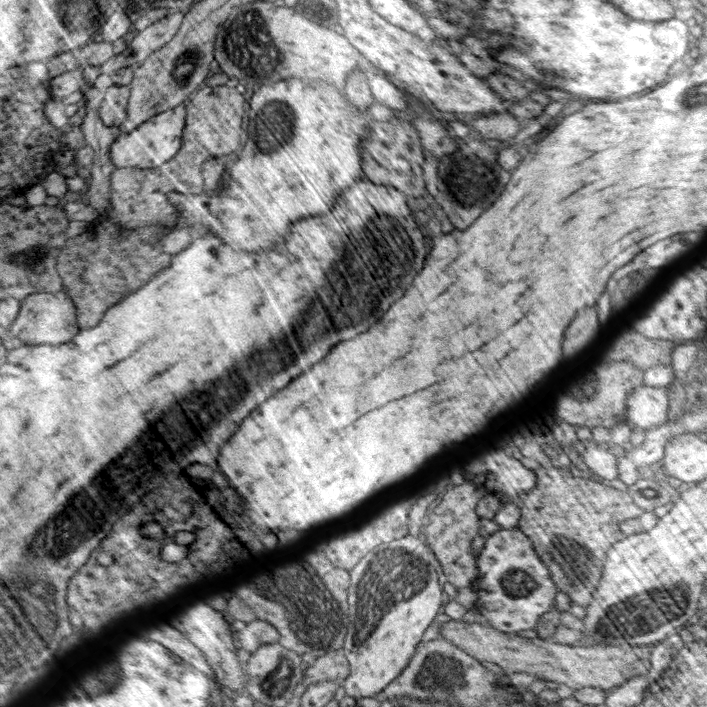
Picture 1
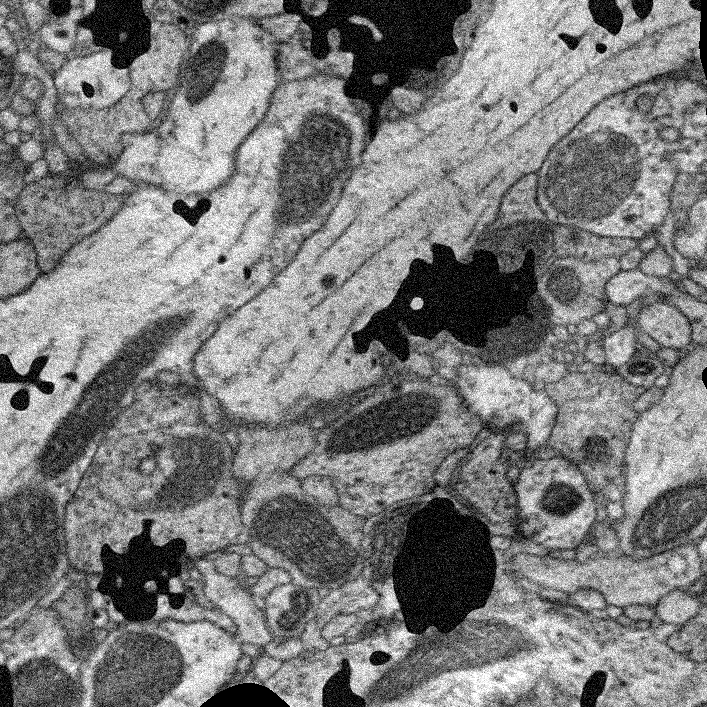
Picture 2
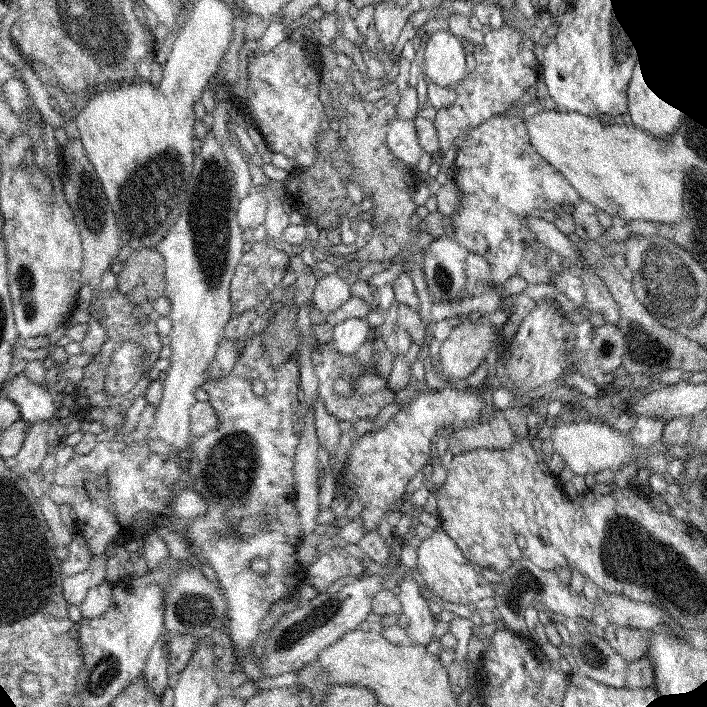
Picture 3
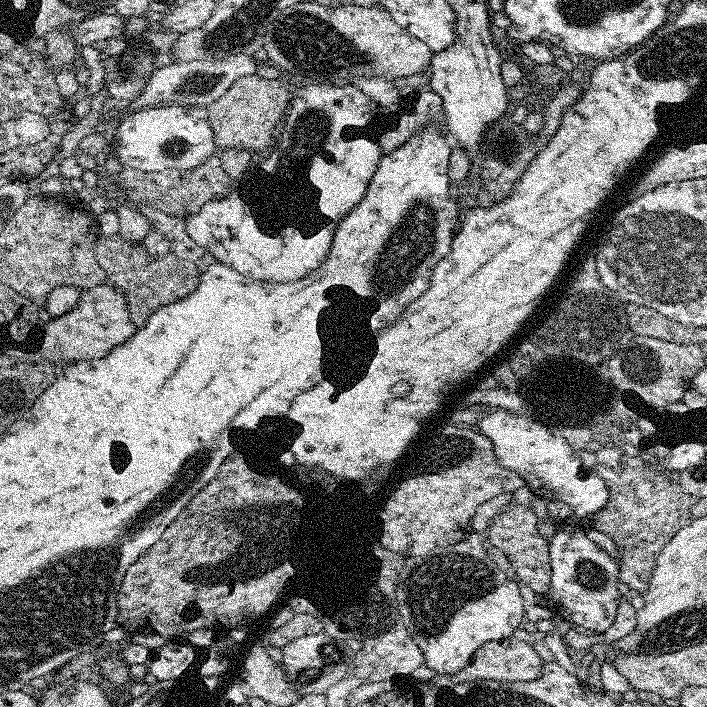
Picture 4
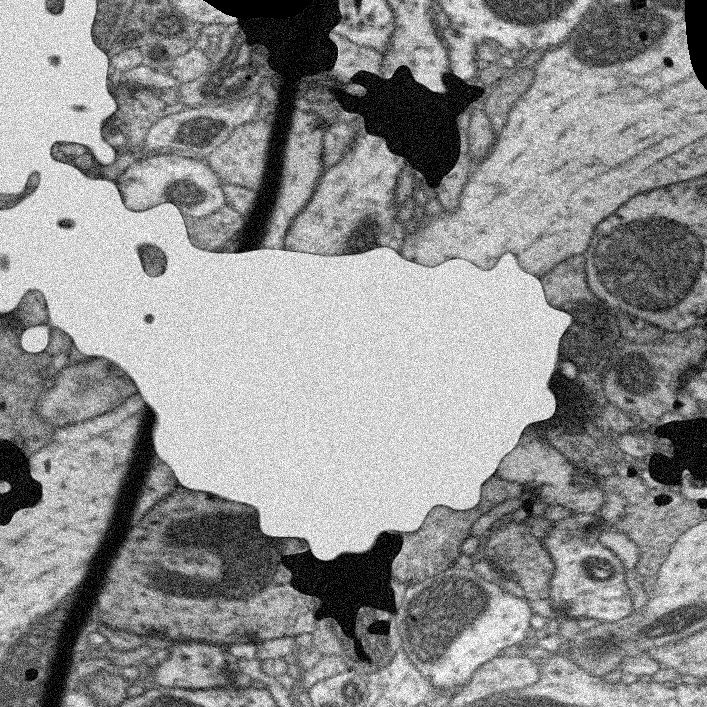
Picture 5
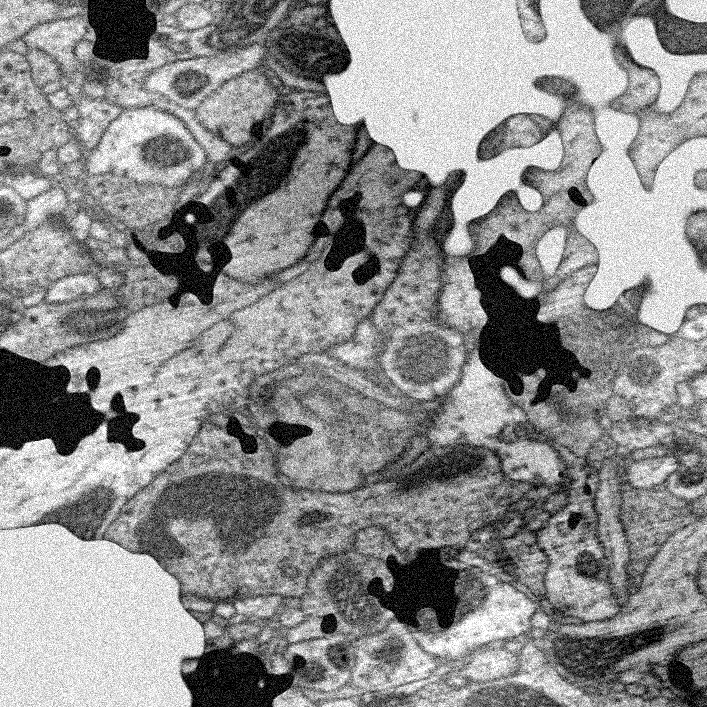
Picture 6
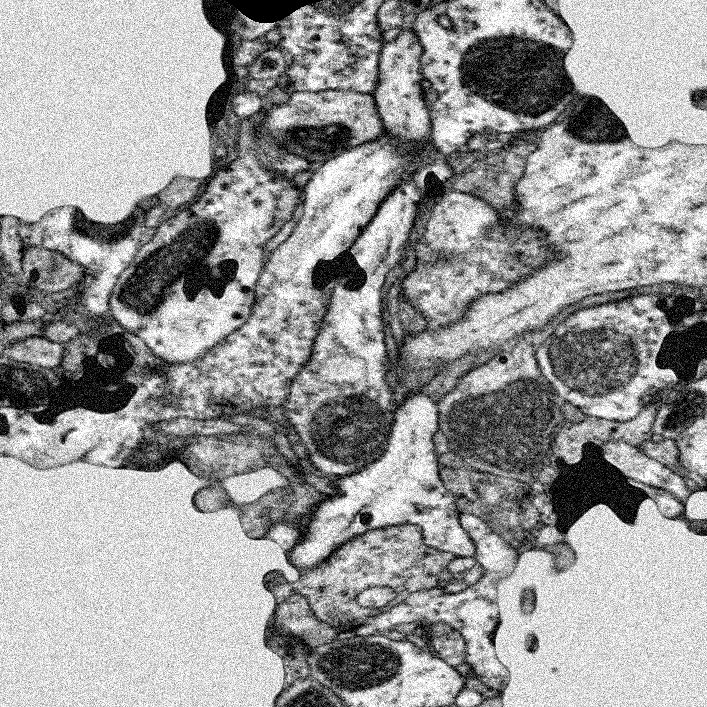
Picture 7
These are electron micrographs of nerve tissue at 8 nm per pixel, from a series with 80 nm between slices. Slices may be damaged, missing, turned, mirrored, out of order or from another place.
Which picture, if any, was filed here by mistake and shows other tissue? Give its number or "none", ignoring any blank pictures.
3

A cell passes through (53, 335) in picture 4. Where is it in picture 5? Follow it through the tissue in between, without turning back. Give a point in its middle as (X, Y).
(80, 392)

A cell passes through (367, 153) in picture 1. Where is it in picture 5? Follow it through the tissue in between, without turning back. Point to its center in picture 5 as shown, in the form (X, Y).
(337, 138)

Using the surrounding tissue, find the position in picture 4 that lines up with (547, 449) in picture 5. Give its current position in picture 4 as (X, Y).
(551, 439)

